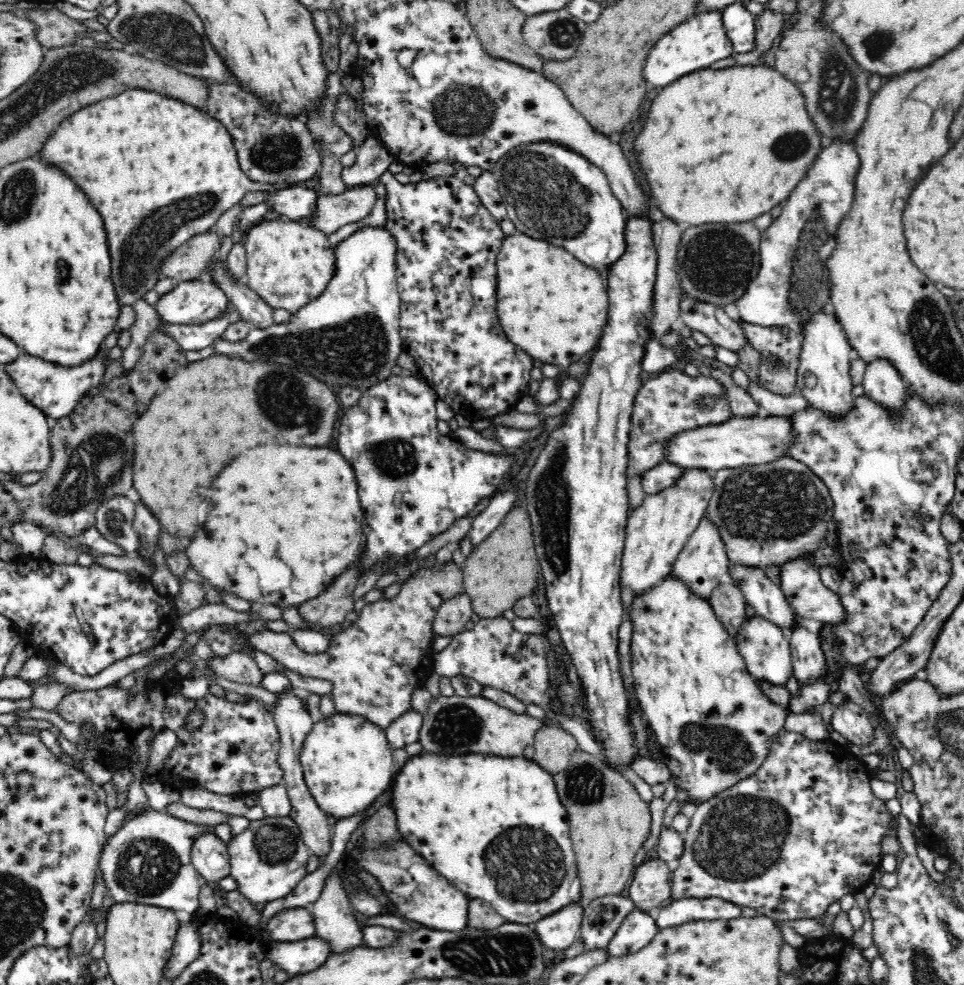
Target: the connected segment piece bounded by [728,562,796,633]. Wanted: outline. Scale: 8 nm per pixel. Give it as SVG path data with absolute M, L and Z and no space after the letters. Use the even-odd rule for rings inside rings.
M730 562L728 577L742 591L745 601L756 614L767 618L784 632L790 631L796 613L788 605L780 585L774 584L766 574L766 569Z

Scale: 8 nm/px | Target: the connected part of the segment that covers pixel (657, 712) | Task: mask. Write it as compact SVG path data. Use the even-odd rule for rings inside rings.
M668 574L666 578L662 578L660 582L656 582L654 586L648 586L648 590L644 590L642 594L634 594L631 604L626 608L626 618L632 623L632 638L630 638L630 655L632 669L632 676L635 687L635 694L641 710L643 710L644 717L657 736L657 744L660 746L661 756L660 759L671 770L673 776L678 778L679 786L687 788L685 793L679 793L678 797L696 798L697 802L704 802L708 798L712 798L714 794L726 790L728 786L736 784L739 780L751 776L760 768L764 762L764 758L770 750L772 742L772 734L780 732L780 728L784 726L784 720L790 713L788 706L776 705L764 697L762 691L758 689L756 681L748 675L750 672L745 666L743 656L738 653L738 646L724 625L719 621L716 616L712 605L707 599L702 598L700 595L692 592L689 586L675 574Z

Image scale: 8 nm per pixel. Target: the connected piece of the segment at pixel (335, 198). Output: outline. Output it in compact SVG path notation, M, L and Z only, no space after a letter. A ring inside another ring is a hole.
M370 185L348 188L337 195L319 194L315 217L304 222L329 235L341 226L366 218L377 198L375 187Z

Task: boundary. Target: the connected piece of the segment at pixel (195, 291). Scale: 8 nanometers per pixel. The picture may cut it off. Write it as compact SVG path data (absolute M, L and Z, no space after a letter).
M204 278L180 281L155 304L166 323L199 325L216 320L228 310L228 297L216 283Z

